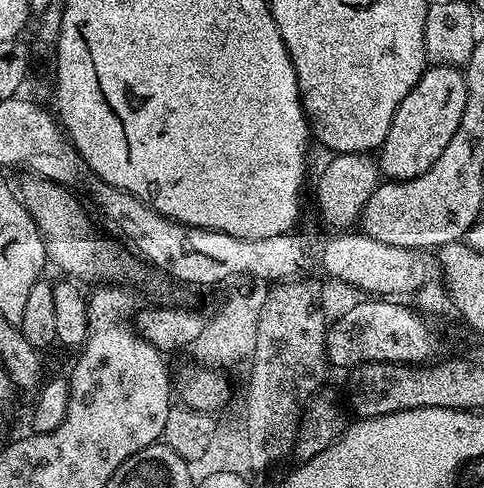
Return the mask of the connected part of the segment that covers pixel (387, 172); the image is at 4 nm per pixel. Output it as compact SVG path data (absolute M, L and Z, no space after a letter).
M428 66L411 92L405 97L389 125L383 146L378 148L377 162L382 178L387 181L412 179L425 173L445 153L445 145L453 141L461 113L467 104L467 81L458 67Z

